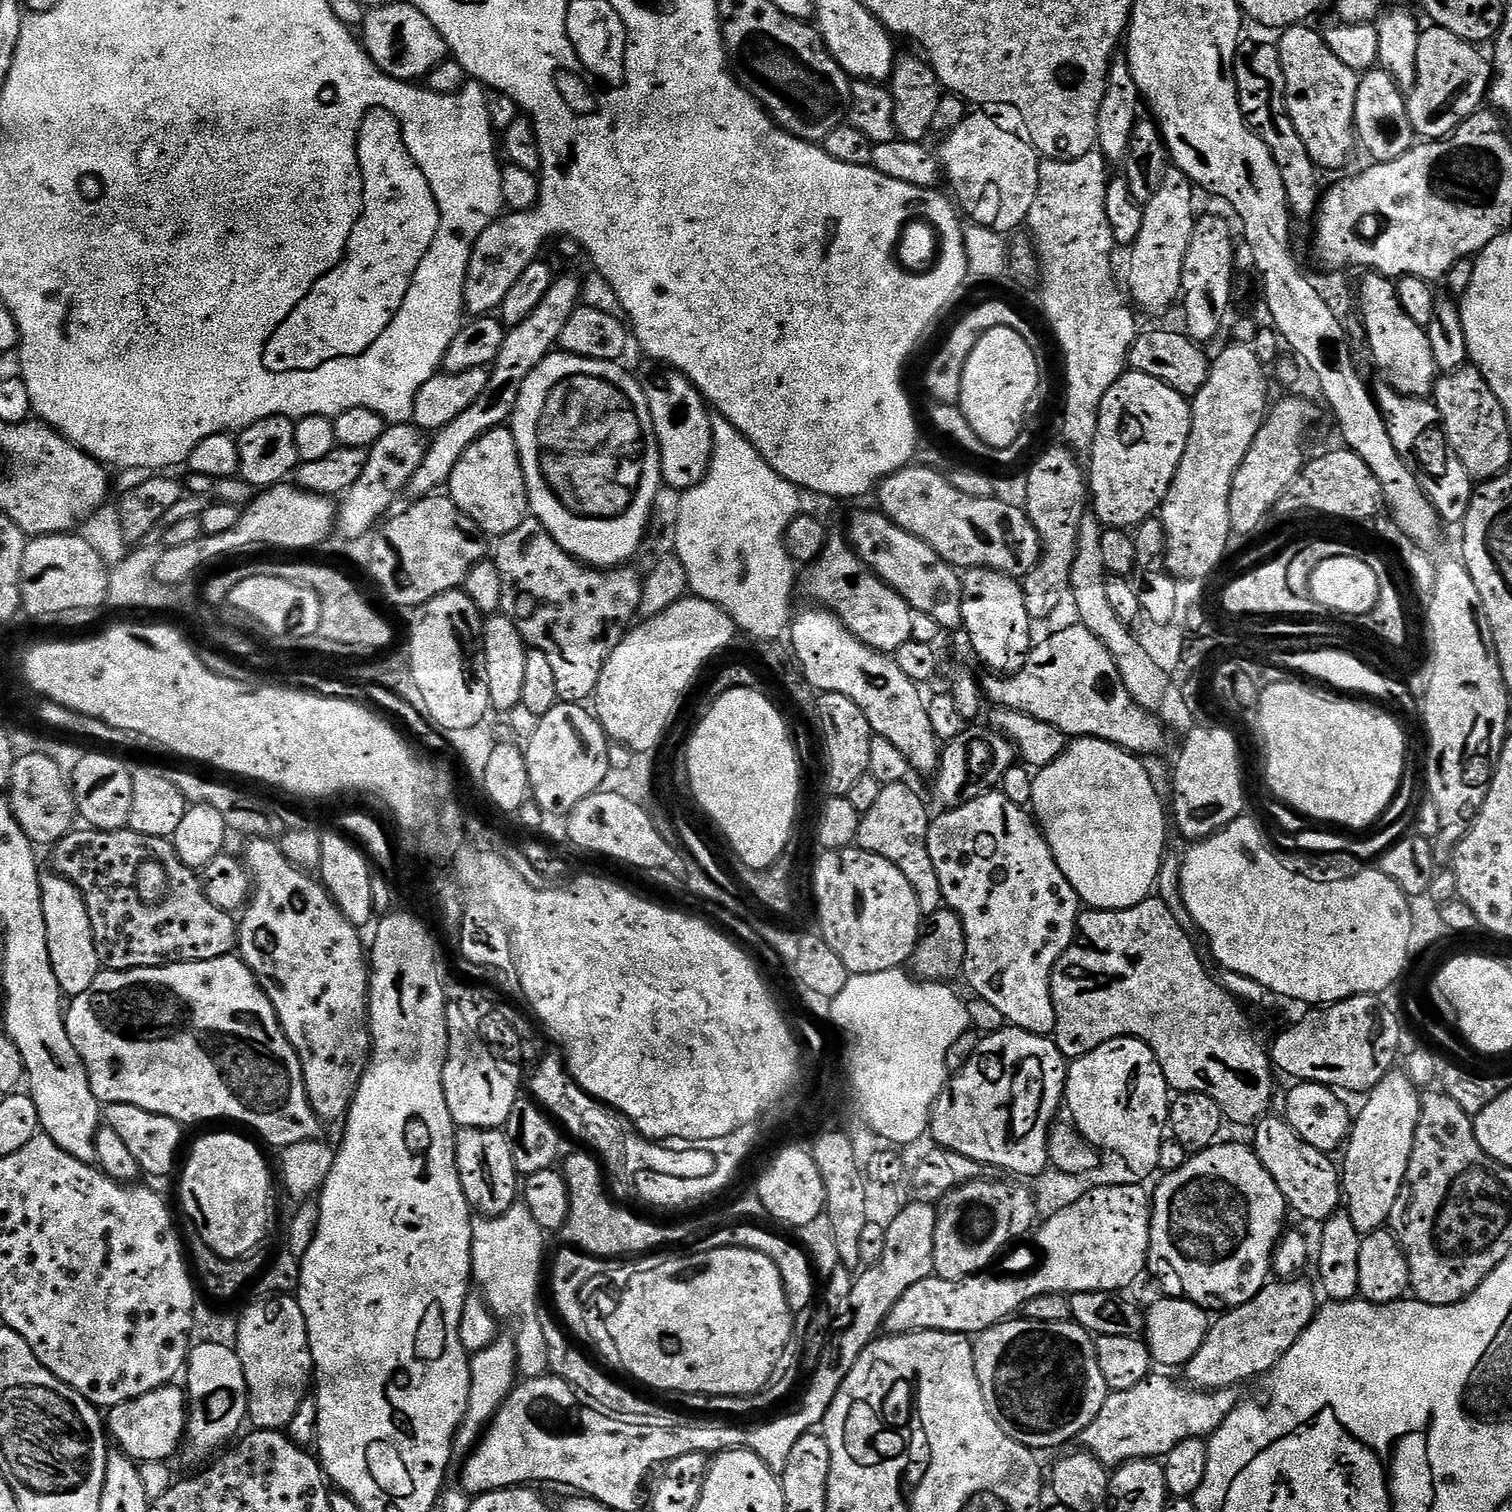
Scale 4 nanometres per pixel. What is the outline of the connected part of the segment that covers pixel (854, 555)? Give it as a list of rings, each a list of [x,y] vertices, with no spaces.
[[[829,535],[824,549],[812,561],[808,572],[808,592],[817,605],[833,612],[841,622],[866,646],[879,652],[895,654],[898,646],[912,639],[912,608],[890,587],[881,576],[877,576],[855,548],[843,535]]]

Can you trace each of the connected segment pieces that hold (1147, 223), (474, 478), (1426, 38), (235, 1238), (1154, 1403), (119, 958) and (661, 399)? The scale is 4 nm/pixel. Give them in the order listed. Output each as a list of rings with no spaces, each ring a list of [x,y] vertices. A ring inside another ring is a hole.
[[[1170,166],[1164,171],[1162,186],[1158,186],[1154,198],[1150,198],[1150,202],[1143,205],[1142,231],[1139,232],[1138,238],[1130,246],[1132,269],[1128,272],[1126,292],[1131,303],[1141,313],[1144,311],[1148,316],[1162,315],[1175,300],[1177,303],[1181,299],[1182,262],[1186,262],[1186,250],[1190,246],[1190,238],[1194,234],[1194,226],[1198,219],[1198,211],[1196,212],[1195,206],[1192,205],[1192,192],[1194,193],[1194,185],[1189,180],[1188,175],[1181,168]]]
[[[501,426],[482,434],[482,438],[478,438],[478,442],[474,442],[470,450],[462,454],[458,466],[454,466],[452,476],[446,485],[446,492],[451,500],[489,537],[499,538],[510,534],[510,530],[515,530],[517,526],[522,526],[522,522],[530,516],[528,491],[518,446],[511,427]]]
[[[1428,26],[1420,33],[1418,42],[1418,78],[1411,92],[1407,93],[1410,122],[1417,137],[1442,140],[1451,136],[1467,116],[1485,103],[1492,69],[1481,49],[1467,44],[1462,38]]]
[[[212,1132],[192,1148],[180,1176],[180,1204],[196,1227],[195,1235],[224,1260],[255,1253],[268,1232],[272,1176],[264,1156],[244,1136]]]
[[[1153,1374],[1138,1382],[1138,1386],[1130,1386],[1130,1390],[1109,1392],[1106,1402],[1102,1402],[1102,1410],[1098,1410],[1098,1418],[1094,1418],[1094,1422],[1090,1422],[1090,1426],[1086,1426],[1086,1430],[1080,1433],[1079,1443],[1084,1443],[1081,1445],[1086,1451],[1109,1466],[1129,1464],[1131,1460],[1164,1458],[1180,1442],[1211,1437],[1213,1432],[1220,1429],[1222,1422],[1226,1422],[1228,1415],[1242,1399],[1236,1388],[1201,1390],[1181,1384],[1175,1384],[1168,1376]]]
[[[130,827],[113,832],[83,831],[73,830],[56,843],[51,849],[51,867],[57,876],[65,876],[84,896],[101,969],[129,972],[135,968],[162,968],[166,964],[182,964],[186,960],[231,956],[237,951],[237,917],[226,910],[218,910],[218,906],[206,898],[201,877],[182,863],[169,837],[138,834]],[[146,860],[163,864],[168,875],[168,893],[160,903],[147,904],[136,892],[138,868]]]
[[[644,362],[638,379],[650,406],[654,434],[660,451],[660,478],[683,494],[698,486],[708,474],[712,461],[712,416],[703,396],[678,368],[659,362]]]

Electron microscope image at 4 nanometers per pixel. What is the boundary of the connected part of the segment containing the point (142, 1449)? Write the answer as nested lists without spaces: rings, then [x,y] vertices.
[[[165,1386],[158,1390],[150,1390],[150,1394],[142,1394],[142,1398],[134,1398],[125,1404],[110,1409],[106,1416],[106,1428],[111,1439],[118,1443],[119,1451],[132,1460],[171,1461],[186,1440],[188,1428],[188,1401],[183,1387]]]

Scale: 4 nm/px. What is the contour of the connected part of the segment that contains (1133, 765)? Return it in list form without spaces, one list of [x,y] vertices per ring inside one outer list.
[[[1082,736],[1073,739],[1057,760],[1050,762],[1050,766],[1039,769],[1032,777],[1034,794],[1030,805],[1031,815],[1039,824],[1040,831],[1044,833],[1046,842],[1054,854],[1054,862],[1058,862],[1058,870],[1062,870],[1062,874],[1066,874],[1070,886],[1074,886],[1074,890],[1080,896],[1081,901],[1089,909],[1113,912],[1123,908],[1133,908],[1138,906],[1138,902],[1149,899],[1153,895],[1152,887],[1155,886],[1156,879],[1160,876],[1160,863],[1163,862],[1168,847],[1167,834],[1170,831],[1170,816],[1166,811],[1165,801],[1164,804],[1160,801],[1160,792],[1156,789],[1156,784],[1152,781],[1152,776],[1148,773],[1148,768],[1144,764],[1147,763],[1141,757],[1132,755],[1132,753],[1124,748],[1119,748],[1116,744],[1098,738]]]

